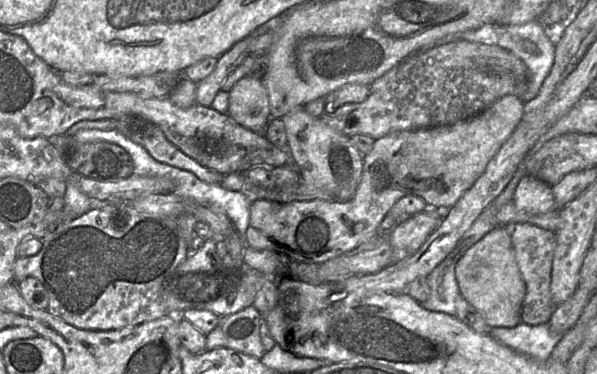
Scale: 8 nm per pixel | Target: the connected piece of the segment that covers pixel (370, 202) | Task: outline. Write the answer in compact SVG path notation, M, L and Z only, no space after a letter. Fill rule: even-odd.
M506 95L481 113L449 125L404 130L375 140L372 150L364 156L363 174L357 191L348 201L308 200L279 203L258 199L250 203L249 226L244 242L258 251L272 251L284 258L300 262L322 263L356 249L379 233L383 218L394 204L406 195L421 197L427 208L447 210L454 206L484 173L488 163L509 139L524 115L524 102L515 95Z

